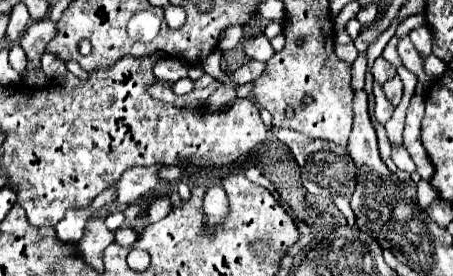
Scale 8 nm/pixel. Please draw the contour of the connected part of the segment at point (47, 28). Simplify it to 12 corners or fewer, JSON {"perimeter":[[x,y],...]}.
{"perimeter":[[49,18],[27,26],[19,44],[29,70],[41,70],[45,46],[57,36]]}

